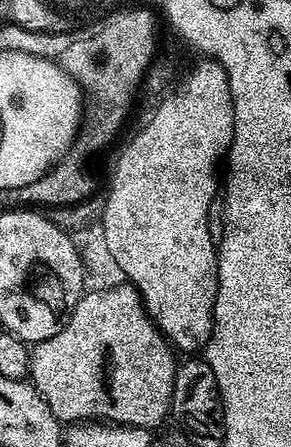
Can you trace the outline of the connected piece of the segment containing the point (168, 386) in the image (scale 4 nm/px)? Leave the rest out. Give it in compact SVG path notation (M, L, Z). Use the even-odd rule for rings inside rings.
M125 281L117 287L110 289L102 289L101 291L91 291L87 297L82 297L78 301L78 305L74 309L74 313L64 322L64 328L58 333L54 333L54 337L50 337L46 341L35 344L31 348L29 357L29 376L30 382L35 387L36 392L46 401L46 405L50 405L50 409L54 413L54 417L60 420L61 424L71 425L81 421L107 421L112 425L123 425L125 427L146 427L156 429L156 426L165 418L169 418L172 410L172 394L174 393L174 377L176 376L176 368L178 359L174 354L174 348L164 334L156 327L156 323L148 316L147 309L144 308L144 302L140 300L140 294L131 283Z

